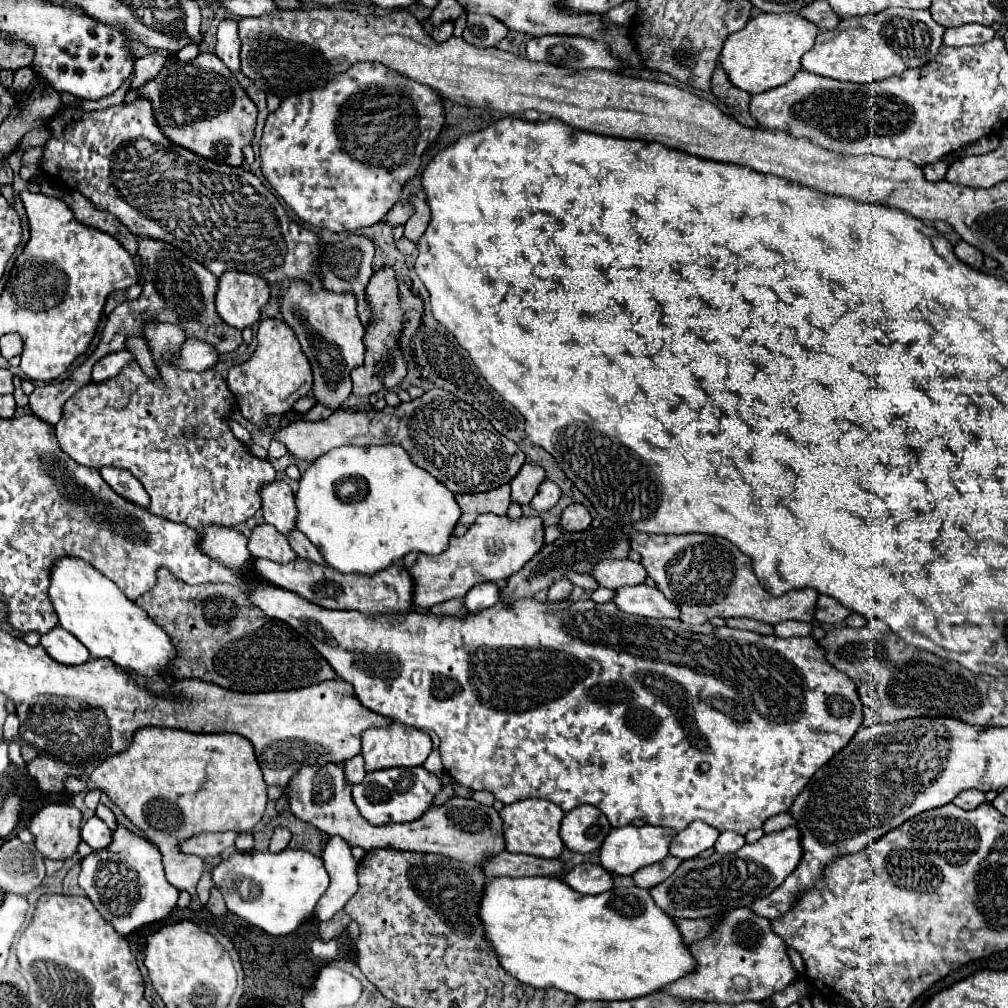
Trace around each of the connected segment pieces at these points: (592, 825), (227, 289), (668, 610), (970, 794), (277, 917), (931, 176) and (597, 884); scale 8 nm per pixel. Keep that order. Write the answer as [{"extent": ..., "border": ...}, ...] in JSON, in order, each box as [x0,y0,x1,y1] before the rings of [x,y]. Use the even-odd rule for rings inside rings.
[{"extent":[560,805,612,853],"border":[[[580,805],[564,815],[560,839],[574,853],[590,853],[602,845],[610,829],[612,827],[602,811],[592,805]]]},{"extent":[216,271,270,329],"border":[[[226,271],[218,279],[216,311],[232,327],[244,329],[258,323],[262,307],[270,299],[270,285],[258,275]]]},{"extent":[614,583,678,619],"border":[[[642,583],[636,587],[616,589],[614,603],[624,613],[642,615],[642,617],[678,619],[678,607],[674,603],[668,603],[668,599],[656,587],[648,587]]]},{"extent":[954,789,984,809],"border":[[[968,789],[968,791],[962,791],[956,799],[954,799],[954,803],[958,805],[958,807],[962,807],[962,809],[976,809],[978,805],[982,805],[984,803],[984,793],[980,793],[980,791],[976,791],[976,789]]]},{"extent":[212,849,328,937],"border":[[[284,849],[280,853],[270,853],[270,851],[234,851],[228,859],[222,859],[220,865],[214,867],[212,871],[212,883],[214,887],[220,889],[224,895],[226,907],[230,913],[238,915],[246,923],[260,927],[262,931],[278,937],[278,935],[288,935],[294,929],[298,929],[314,911],[318,899],[324,895],[328,889],[328,873],[324,869],[324,863],[320,857],[302,851],[302,849]]]},{"extent":[922,161,948,181],"border":[[[942,161],[930,163],[930,165],[922,167],[924,179],[928,179],[928,181],[942,181],[944,175],[946,175],[946,169],[948,169],[948,163],[942,163]]]},{"extent":[564,863,612,895],"border":[[[580,863],[574,865],[564,881],[578,893],[586,893],[586,895],[596,895],[596,893],[604,893],[608,889],[612,889],[612,875],[608,871],[604,871],[600,865],[594,863]]]}]

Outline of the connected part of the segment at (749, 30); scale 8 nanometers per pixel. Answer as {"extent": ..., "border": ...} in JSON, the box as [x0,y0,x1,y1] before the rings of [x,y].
{"extent":[718,13,818,95],"border":[[[760,13],[758,17],[750,19],[744,29],[732,33],[724,41],[718,61],[734,87],[750,95],[764,93],[768,89],[788,83],[802,69],[800,59],[808,49],[812,49],[816,35],[818,27],[808,23],[808,19],[800,17],[798,13]]]}

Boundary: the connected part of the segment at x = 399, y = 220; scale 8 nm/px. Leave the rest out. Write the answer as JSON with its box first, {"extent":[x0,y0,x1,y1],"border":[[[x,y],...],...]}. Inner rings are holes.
{"extent":[386,203,414,227],"border":[[[396,203],[394,209],[390,209],[390,213],[386,215],[388,217],[388,225],[392,225],[392,227],[404,225],[410,219],[412,213],[414,213],[414,207],[410,203],[404,203],[404,205],[402,203]]]}

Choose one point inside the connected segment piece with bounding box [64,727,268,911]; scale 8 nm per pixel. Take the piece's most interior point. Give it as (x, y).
(172, 784)

